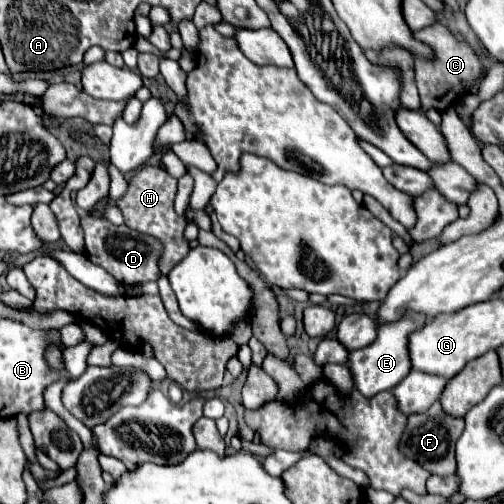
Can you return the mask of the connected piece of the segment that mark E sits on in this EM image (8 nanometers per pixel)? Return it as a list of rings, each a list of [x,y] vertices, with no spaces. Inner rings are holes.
[[[407,314],[407,318],[401,318],[399,322],[383,324],[377,328],[377,340],[369,344],[367,348],[355,350],[349,354],[349,368],[353,372],[353,380],[357,390],[371,398],[379,392],[395,388],[409,372],[411,372],[411,358],[409,358],[409,334],[423,328],[423,316],[421,314]]]

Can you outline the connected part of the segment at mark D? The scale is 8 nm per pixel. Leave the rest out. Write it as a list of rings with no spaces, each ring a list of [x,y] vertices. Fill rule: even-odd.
[[[89,214],[83,216],[83,232],[85,232],[85,256],[93,264],[105,268],[121,284],[133,286],[133,284],[141,284],[141,282],[159,278],[157,260],[163,252],[163,246],[155,238],[141,236],[139,232],[127,228],[125,224],[115,226],[107,220],[97,220]]]

